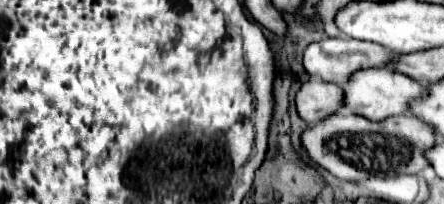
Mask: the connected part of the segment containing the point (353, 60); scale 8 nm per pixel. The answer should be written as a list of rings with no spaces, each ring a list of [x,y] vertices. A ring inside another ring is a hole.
[[[323,38],[319,42],[311,42],[303,50],[303,68],[311,78],[333,82],[333,84],[343,84],[347,76],[351,76],[353,70],[367,68],[367,66],[385,66],[391,58],[391,52],[379,44],[373,42],[363,42],[363,40],[353,40],[353,38]]]

